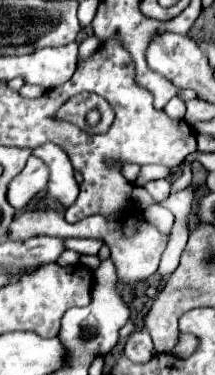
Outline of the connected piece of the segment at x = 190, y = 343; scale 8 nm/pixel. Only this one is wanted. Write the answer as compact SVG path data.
M180 334L178 346L175 346L172 354L178 358L188 358L198 348L198 338L192 334Z

